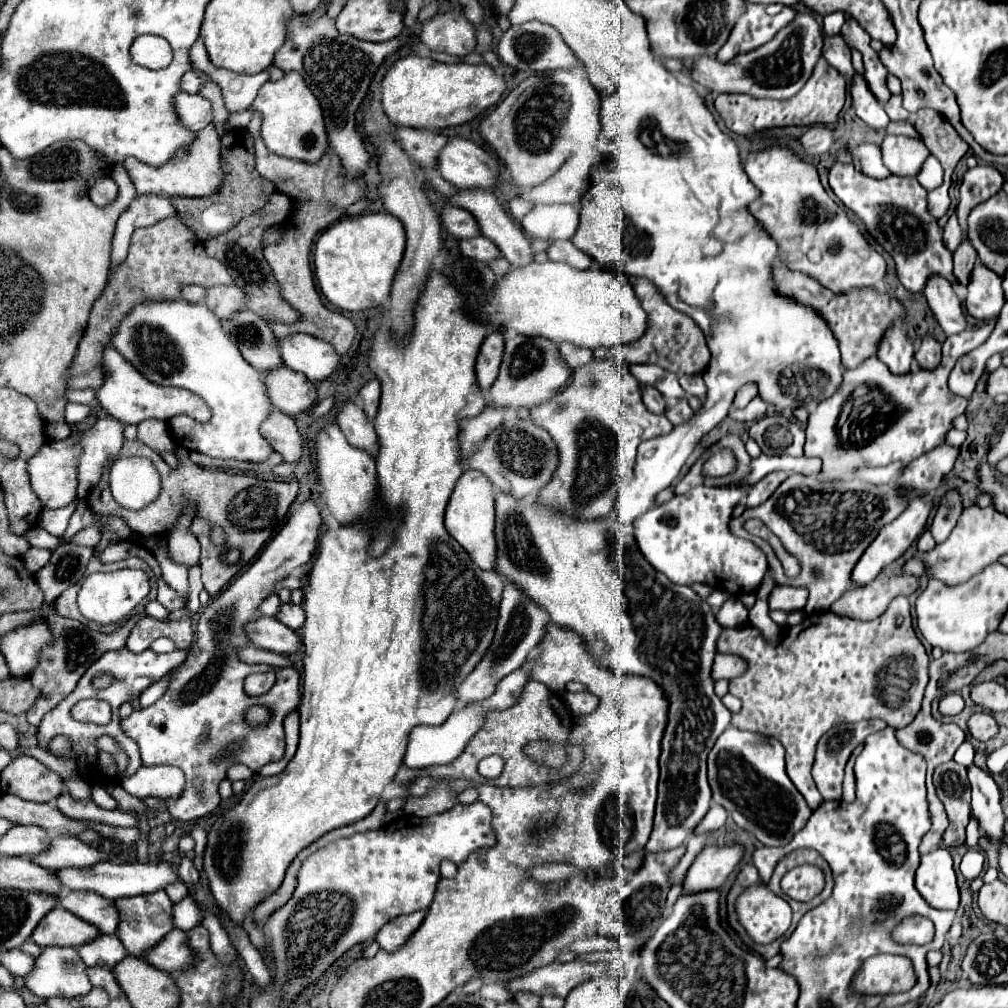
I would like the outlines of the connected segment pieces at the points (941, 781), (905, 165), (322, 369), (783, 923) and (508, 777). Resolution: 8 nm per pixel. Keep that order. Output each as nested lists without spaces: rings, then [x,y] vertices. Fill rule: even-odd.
[[[956,761],[942,763],[934,771],[934,785],[950,819],[950,827],[944,833],[944,843],[948,847],[964,845],[966,825],[970,821],[968,769]]]
[[[886,135],[882,143],[882,157],[884,165],[894,175],[916,177],[924,161],[930,157],[930,151],[920,137],[912,139],[908,135]]]
[[[292,335],[280,339],[280,355],[286,367],[304,373],[314,383],[328,379],[340,363],[340,355],[334,347],[312,335]]]
[[[766,885],[746,889],[736,901],[736,911],[740,923],[756,943],[772,943],[780,939],[792,919],[790,905],[774,895]]]
[[[530,681],[518,703],[506,711],[498,711],[498,713],[492,713],[482,729],[474,735],[474,739],[468,743],[468,747],[464,749],[464,753],[450,765],[442,765],[442,767],[426,767],[426,769],[408,769],[408,767],[400,767],[394,781],[402,787],[406,787],[406,783],[412,783],[414,779],[418,777],[432,777],[432,779],[444,779],[444,781],[452,781],[452,779],[470,779],[470,781],[476,781],[478,783],[478,761],[488,757],[488,755],[500,755],[506,765],[504,765],[504,771],[500,777],[496,779],[490,779],[488,783],[490,785],[502,785],[502,787],[528,787],[528,785],[540,785],[540,783],[550,783],[554,779],[560,779],[564,775],[572,775],[578,771],[580,763],[582,763],[582,749],[578,745],[570,745],[568,743],[568,733],[572,729],[572,717],[564,705],[564,701],[550,693],[546,685],[538,683],[538,681]],[[540,739],[548,739],[556,745],[564,745],[566,753],[568,753],[568,761],[560,767],[560,769],[548,769],[544,765],[540,765],[538,761],[530,759],[526,753],[524,753],[524,747],[530,745],[530,743],[536,743]]]

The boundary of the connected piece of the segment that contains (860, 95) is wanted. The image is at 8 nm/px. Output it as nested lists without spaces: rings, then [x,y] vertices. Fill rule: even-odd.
[[[854,75],[850,85],[850,95],[852,95],[852,107],[856,115],[866,125],[870,125],[872,129],[882,129],[890,123],[884,107],[878,103],[878,99],[874,99],[874,93],[868,89],[868,83],[864,81],[864,77]]]

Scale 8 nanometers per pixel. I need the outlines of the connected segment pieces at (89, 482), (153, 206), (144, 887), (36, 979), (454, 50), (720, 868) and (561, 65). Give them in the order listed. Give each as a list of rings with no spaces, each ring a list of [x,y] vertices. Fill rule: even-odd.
[[[114,417],[100,419],[92,429],[82,435],[82,457],[78,465],[78,499],[84,499],[100,477],[108,459],[116,457],[124,443],[124,425]]]
[[[138,195],[138,199],[118,219],[114,247],[112,247],[112,267],[118,269],[126,259],[130,237],[136,227],[146,227],[172,215],[176,215],[176,209],[170,203],[170,199],[156,195]]]
[[[160,861],[160,863],[98,863],[88,869],[62,869],[56,871],[58,879],[72,891],[76,889],[86,889],[86,891],[96,891],[108,899],[122,899],[122,897],[134,897],[134,895],[148,895],[158,889],[168,887],[170,883],[178,881],[178,869],[174,863]]]
[[[46,947],[36,959],[36,967],[26,975],[28,989],[42,997],[80,997],[92,991],[86,965],[72,947]]]
[[[452,10],[422,21],[420,39],[430,51],[464,57],[476,47],[476,27],[463,12]]]
[[[724,845],[724,847],[704,847],[702,853],[694,859],[692,867],[688,869],[688,877],[684,883],[684,891],[694,893],[702,889],[716,889],[720,887],[726,877],[740,865],[744,857],[744,847]]]
[[[528,21],[518,27],[510,27],[508,31],[502,33],[500,43],[498,43],[498,57],[512,65],[514,69],[522,71],[556,71],[556,69],[570,69],[578,65],[578,59],[570,51],[570,47],[564,43],[560,33],[554,27],[548,27],[538,21]]]

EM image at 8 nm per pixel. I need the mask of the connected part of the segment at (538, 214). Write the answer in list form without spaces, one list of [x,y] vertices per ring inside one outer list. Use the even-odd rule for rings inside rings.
[[[570,203],[532,207],[522,219],[522,227],[532,239],[572,239],[578,227],[578,207]]]

